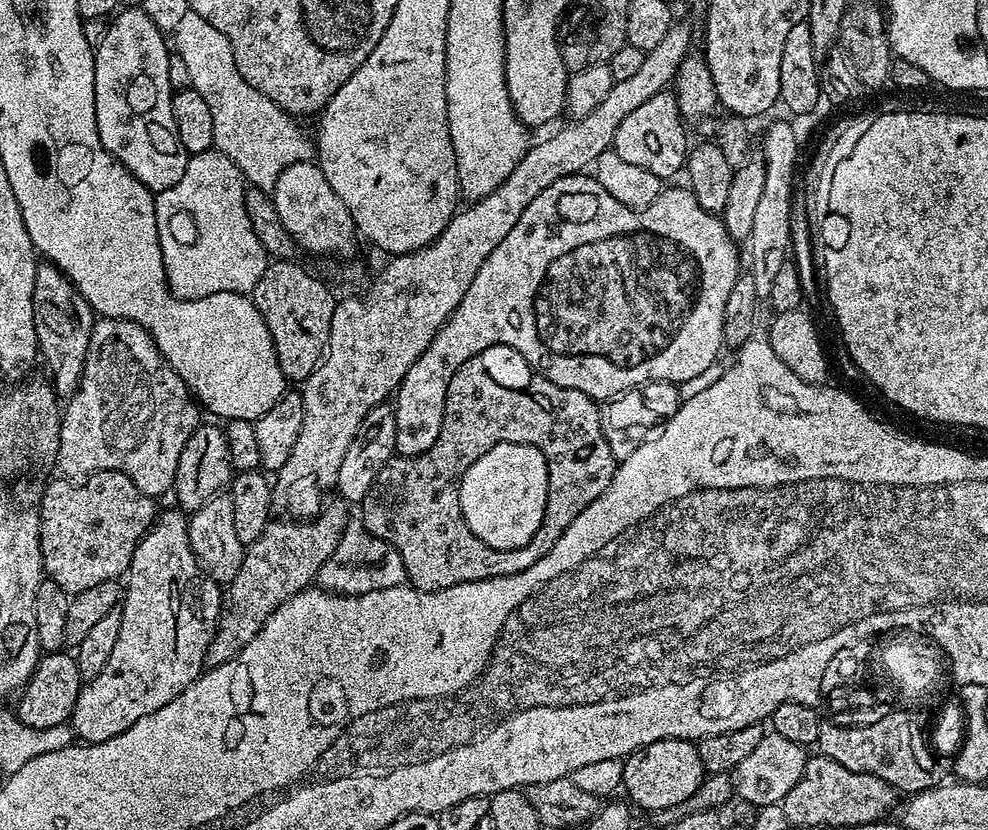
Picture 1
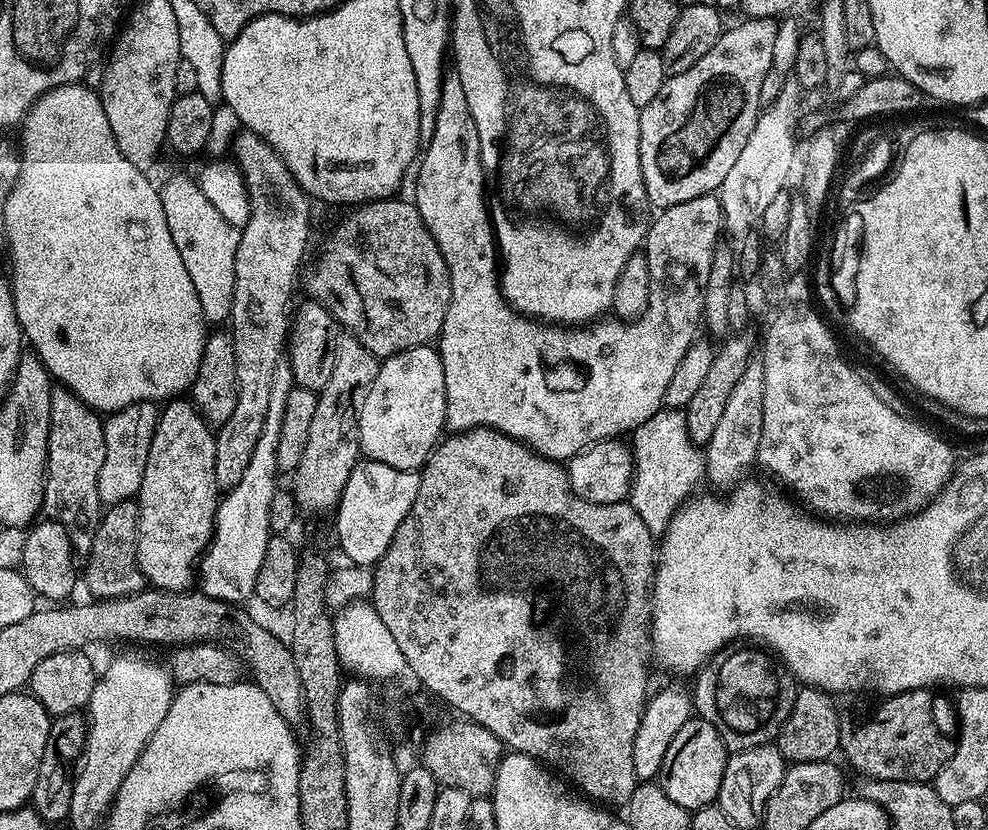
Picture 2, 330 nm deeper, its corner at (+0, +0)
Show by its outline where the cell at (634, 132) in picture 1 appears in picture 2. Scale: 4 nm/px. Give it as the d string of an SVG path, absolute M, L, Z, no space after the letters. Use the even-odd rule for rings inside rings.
M744 18L741 21L733 28L725 27L718 42L714 42L709 52L702 54L702 58L698 58L690 70L669 75L662 90L658 90L649 104L640 109L642 178L649 205L653 209L663 210L678 202L690 202L690 198L713 195L722 182L726 182L726 174L730 174L738 154L742 154L750 138L750 130L754 130L754 122L762 111L759 100L761 83L766 72L772 68L777 21L772 18Z

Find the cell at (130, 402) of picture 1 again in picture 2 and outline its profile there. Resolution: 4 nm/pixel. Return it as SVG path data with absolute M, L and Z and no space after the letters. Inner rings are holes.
M155 403L131 404L111 413L104 420L106 459L98 470L98 498L101 505L117 504L133 499L142 486L146 474L146 458L150 454L150 442L154 438L158 408Z

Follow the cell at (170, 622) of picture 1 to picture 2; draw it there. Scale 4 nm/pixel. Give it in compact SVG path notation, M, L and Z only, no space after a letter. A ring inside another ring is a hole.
M173 398L167 403L163 405L159 409L157 418L156 418L156 429L154 430L154 438L150 442L150 454L146 458L146 474L142 478L142 486L140 487L139 493L138 493L138 503L140 505L140 513L138 514L138 550L136 551L136 557L138 558L138 566L142 570L142 574L144 575L145 581L153 589L164 589L166 591L172 591L172 592L183 592L185 589L187 589L189 586L187 586L188 583L193 583L194 577L197 575L198 572L198 561L201 556L204 554L204 549L208 547L208 543L212 540L212 531L214 530L214 526L216 525L216 506L218 503L218 485L216 483L216 475L214 474L214 454L216 453L216 432L213 431L213 429L210 427L210 425L205 422L205 420L202 418L202 414L198 411L195 404L192 403L191 399L188 398Z

